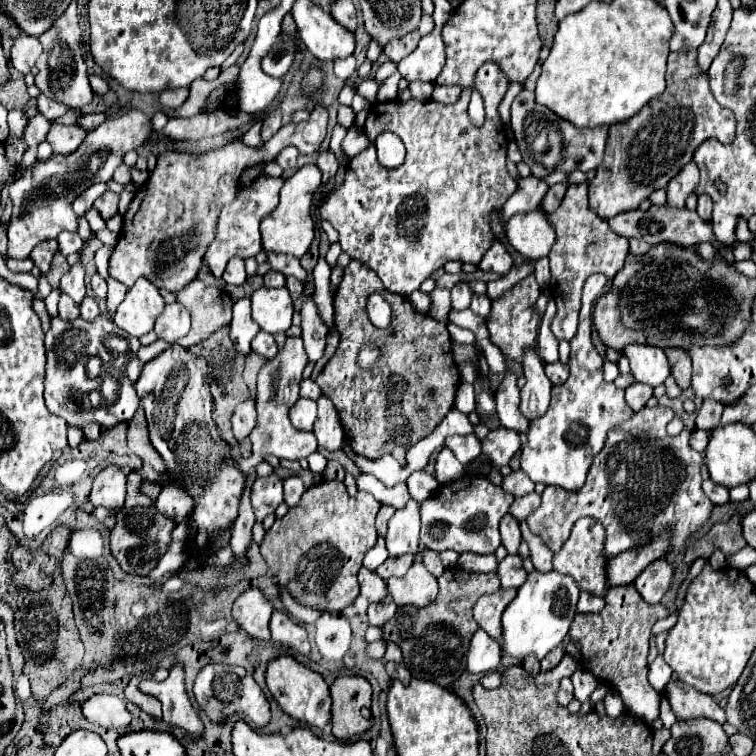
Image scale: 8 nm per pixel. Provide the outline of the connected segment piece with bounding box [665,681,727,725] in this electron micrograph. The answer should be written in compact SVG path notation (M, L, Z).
M669 681L665 695L679 721L691 719L711 719L715 723L725 723L725 711L713 701L711 695L703 695L683 681Z

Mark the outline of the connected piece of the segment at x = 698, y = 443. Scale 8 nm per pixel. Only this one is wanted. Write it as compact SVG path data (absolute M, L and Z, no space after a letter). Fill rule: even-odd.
M695 429L693 435L691 435L691 447L693 447L695 451L703 453L705 447L707 447L707 443L709 443L709 433L707 433L707 431L699 431L699 429Z

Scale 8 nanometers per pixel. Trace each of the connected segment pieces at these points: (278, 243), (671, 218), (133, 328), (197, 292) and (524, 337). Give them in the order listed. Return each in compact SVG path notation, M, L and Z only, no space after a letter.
M313 163L301 167L291 179L285 181L279 207L275 209L275 213L267 215L261 223L261 239L263 239L265 251L277 253L277 255L293 255L297 259L301 259L307 253L315 235L313 219L311 219L311 199L319 185L321 185L321 171Z
M651 205L651 209L645 211L627 211L621 213L617 217L611 217L609 227L625 237L625 239L639 239L639 241L647 241L651 247L659 245L659 243L675 243L679 247L691 247L691 245L699 245L699 243L717 243L717 237L713 235L713 227L709 221L699 219L699 215L695 211L683 209L683 211L671 211L671 207L663 205L663 207L655 207Z
M139 279L127 291L125 301L117 307L113 321L131 337L143 337L153 329L153 323L163 313L163 309L165 301L159 295L159 289L147 279Z
M195 279L175 293L177 303L183 305L191 315L191 331L179 339L179 345L189 349L195 343L205 341L217 329L231 323L231 297L217 289L207 287L203 281Z
M529 275L525 281L515 285L511 291L507 291L501 299L491 303L491 319L487 323L491 341L511 359L521 361L519 355L523 353L523 347L535 347L537 345L537 329L539 329L539 317L531 311L537 297L541 295L539 285L533 275Z

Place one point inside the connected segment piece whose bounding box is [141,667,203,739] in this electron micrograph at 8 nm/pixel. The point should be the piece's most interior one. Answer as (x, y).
(177, 710)

